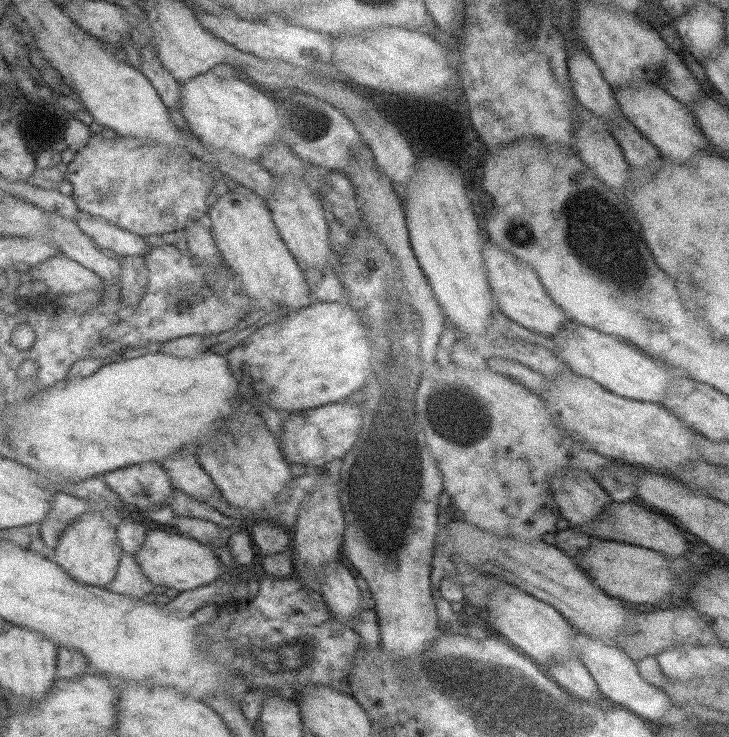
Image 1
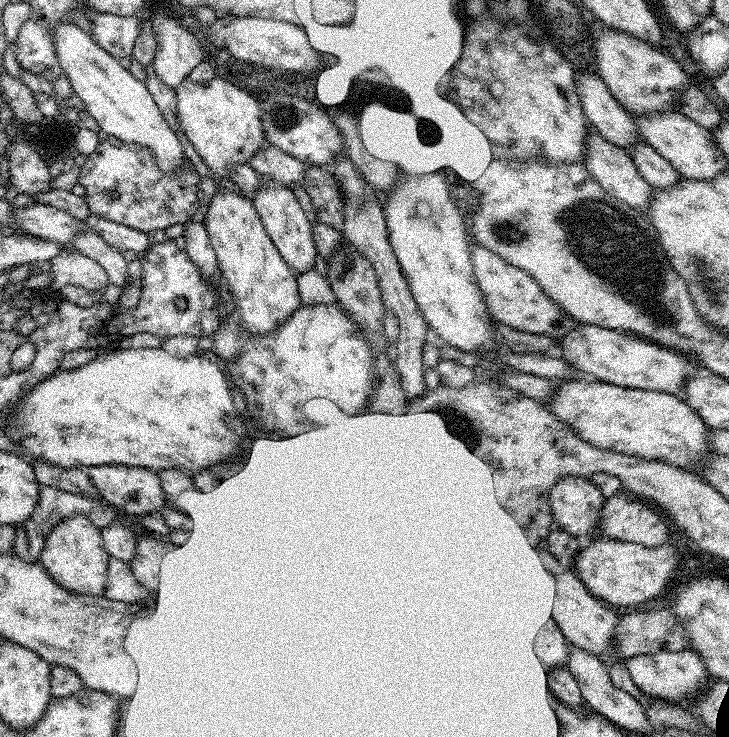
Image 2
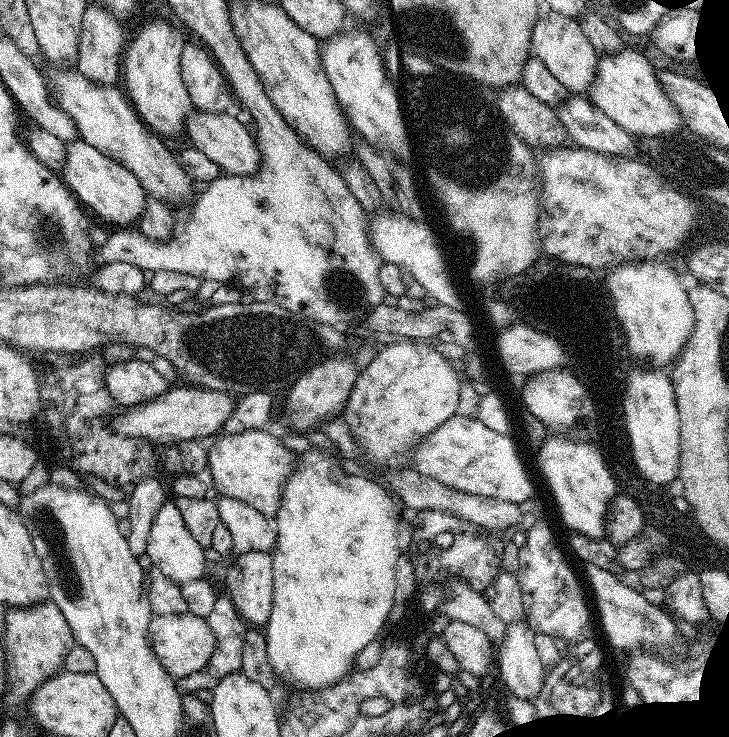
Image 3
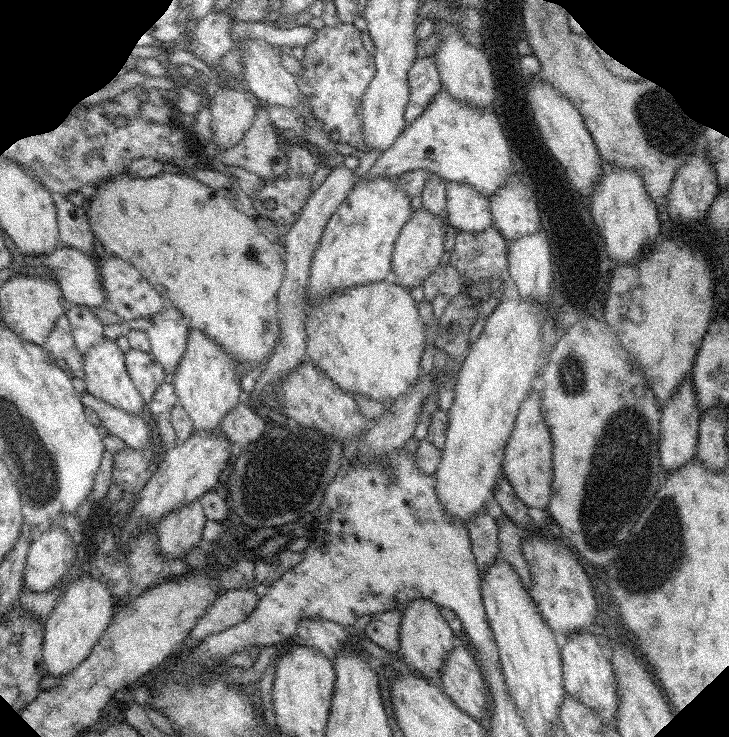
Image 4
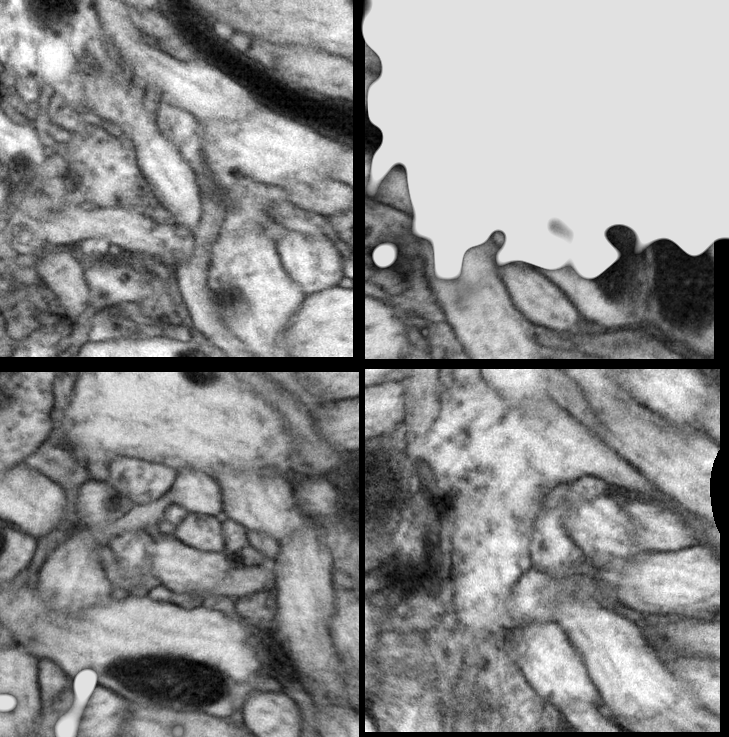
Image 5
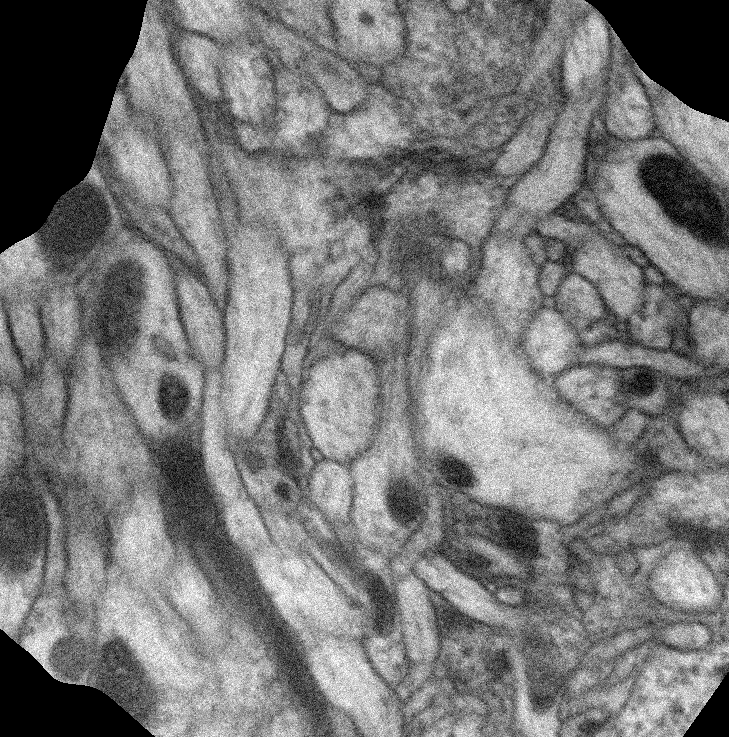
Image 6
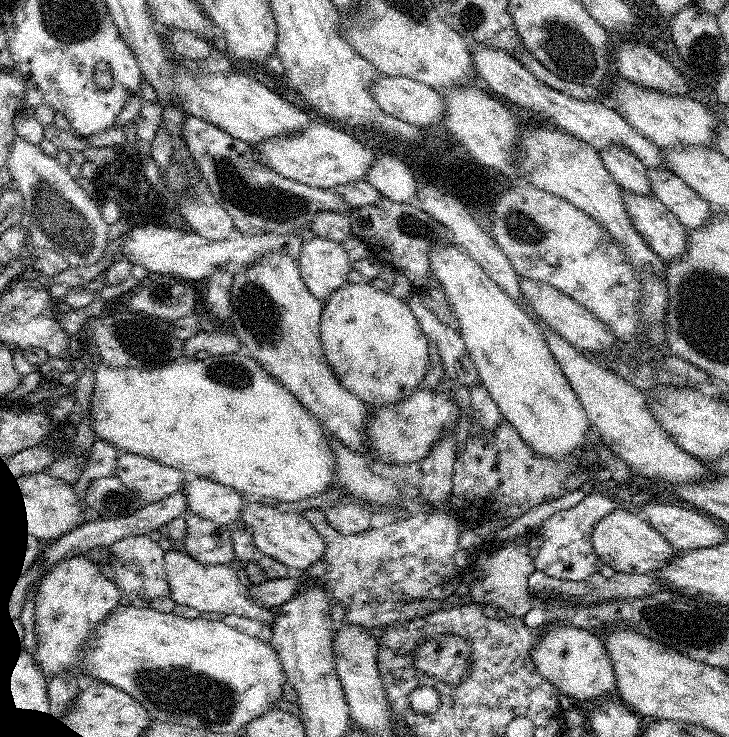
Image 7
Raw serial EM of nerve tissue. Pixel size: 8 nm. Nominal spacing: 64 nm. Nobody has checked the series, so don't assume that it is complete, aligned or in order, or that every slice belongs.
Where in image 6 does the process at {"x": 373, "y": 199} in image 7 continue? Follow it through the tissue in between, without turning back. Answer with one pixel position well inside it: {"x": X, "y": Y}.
{"x": 291, "y": 530}

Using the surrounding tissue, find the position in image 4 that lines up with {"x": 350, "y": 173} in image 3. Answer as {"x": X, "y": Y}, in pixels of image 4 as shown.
{"x": 481, "y": 536}

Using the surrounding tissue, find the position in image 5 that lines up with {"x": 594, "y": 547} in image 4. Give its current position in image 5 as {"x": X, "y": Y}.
{"x": 638, "y": 311}

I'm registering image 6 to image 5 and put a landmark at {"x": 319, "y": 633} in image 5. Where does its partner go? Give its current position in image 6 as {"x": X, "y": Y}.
{"x": 548, "y": 166}

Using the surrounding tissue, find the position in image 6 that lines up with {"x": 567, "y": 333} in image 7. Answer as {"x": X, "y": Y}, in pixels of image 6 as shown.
{"x": 203, "y": 297}

